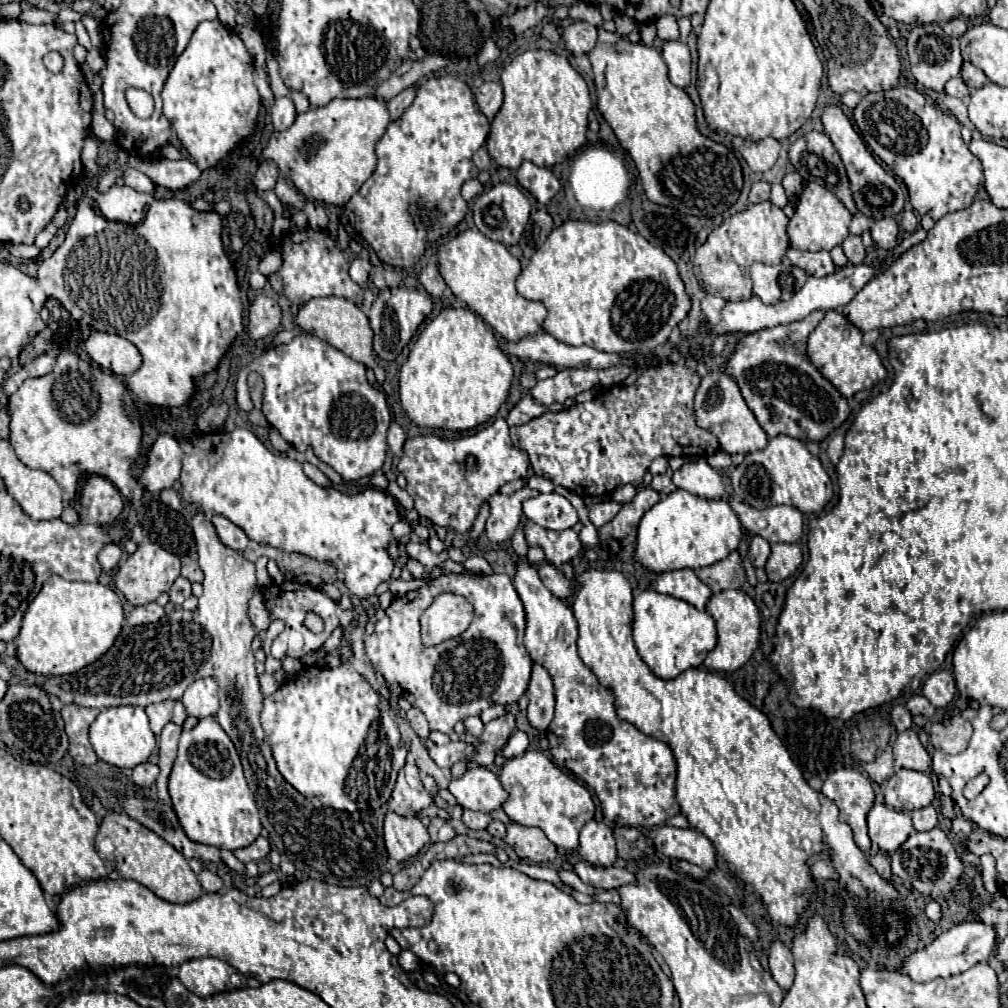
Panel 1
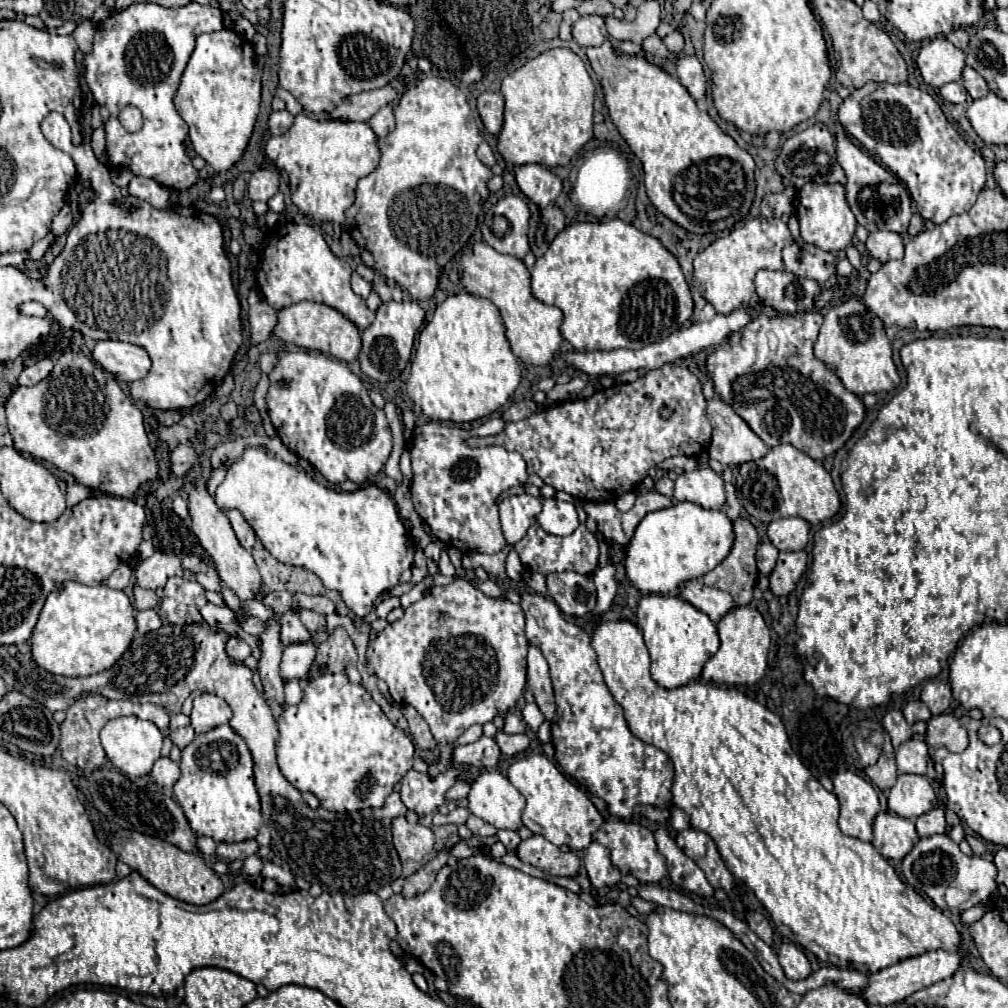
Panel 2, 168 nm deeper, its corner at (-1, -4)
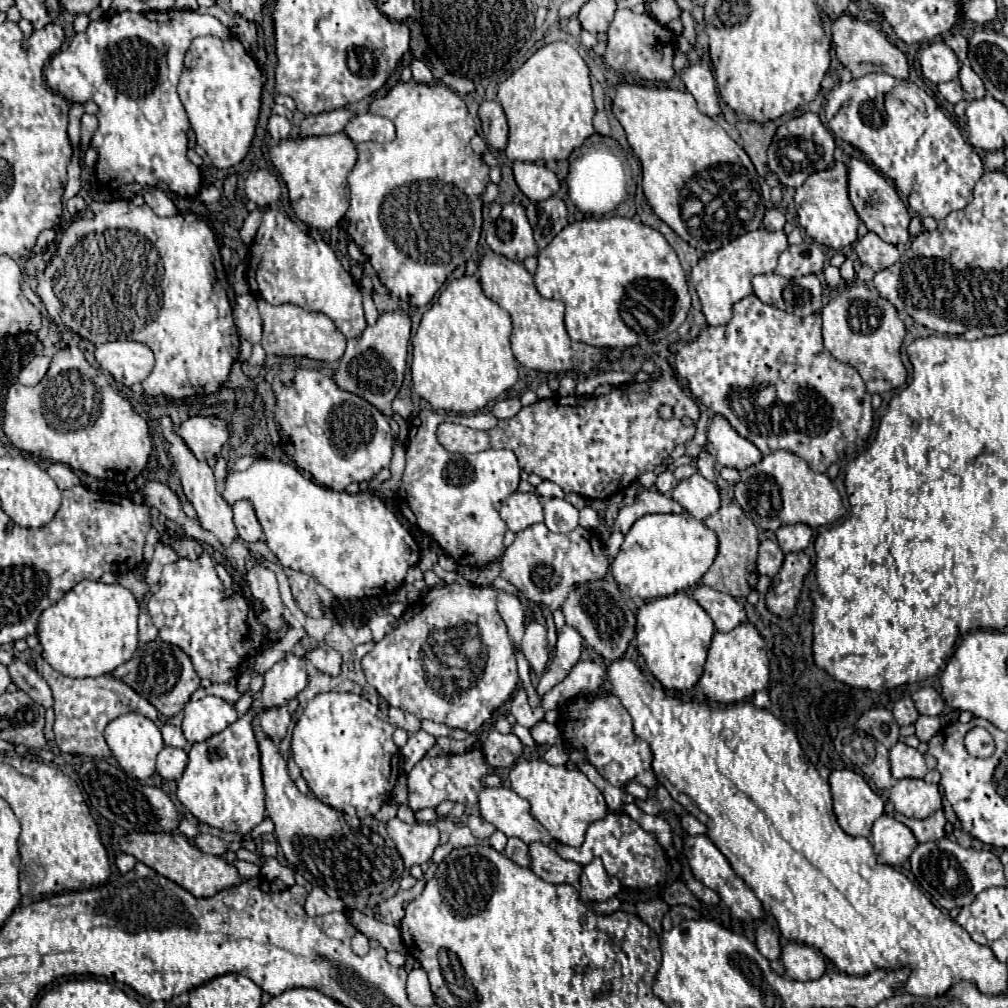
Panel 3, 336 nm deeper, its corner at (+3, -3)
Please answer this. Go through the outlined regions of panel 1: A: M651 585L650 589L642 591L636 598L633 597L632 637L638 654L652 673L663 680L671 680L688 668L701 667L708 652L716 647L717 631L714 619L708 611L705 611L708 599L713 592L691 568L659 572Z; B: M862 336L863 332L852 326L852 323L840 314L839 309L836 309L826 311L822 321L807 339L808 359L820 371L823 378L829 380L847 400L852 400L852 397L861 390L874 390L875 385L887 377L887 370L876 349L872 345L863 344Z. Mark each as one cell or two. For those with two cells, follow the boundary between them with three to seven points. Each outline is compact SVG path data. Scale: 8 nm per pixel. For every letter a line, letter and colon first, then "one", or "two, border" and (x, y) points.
A: two, border (650, 588), (661, 593), (673, 595), (679, 599), (684, 599), (704, 611)
B: one

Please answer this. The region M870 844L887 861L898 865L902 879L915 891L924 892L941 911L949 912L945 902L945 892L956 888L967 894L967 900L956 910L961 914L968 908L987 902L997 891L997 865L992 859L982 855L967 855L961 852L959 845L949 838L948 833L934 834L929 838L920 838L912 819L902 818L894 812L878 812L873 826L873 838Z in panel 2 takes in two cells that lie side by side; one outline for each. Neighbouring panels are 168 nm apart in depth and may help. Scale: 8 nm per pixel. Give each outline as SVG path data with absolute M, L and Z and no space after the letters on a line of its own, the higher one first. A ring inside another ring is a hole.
M878 812L873 826L870 844L887 861L898 865L913 850L920 836L912 819L902 818L894 812Z
M948 833L934 834L929 838L920 838L913 850L905 855L898 870L902 879L909 883L915 891L924 892L941 911L949 912L950 907L945 902L945 892L949 888L956 888L967 894L967 900L956 910L961 914L968 908L987 902L997 891L997 865L992 859L982 855L967 855L961 852L959 845L949 838Z

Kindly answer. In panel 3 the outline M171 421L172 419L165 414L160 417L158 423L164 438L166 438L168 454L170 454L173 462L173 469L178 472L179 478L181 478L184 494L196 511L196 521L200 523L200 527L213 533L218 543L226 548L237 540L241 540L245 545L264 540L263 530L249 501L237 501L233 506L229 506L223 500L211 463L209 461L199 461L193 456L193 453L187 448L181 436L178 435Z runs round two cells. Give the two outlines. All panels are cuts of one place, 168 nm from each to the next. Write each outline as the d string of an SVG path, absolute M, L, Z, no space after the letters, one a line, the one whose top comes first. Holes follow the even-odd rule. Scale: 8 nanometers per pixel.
M165 414L160 417L158 423L164 438L166 438L168 454L170 454L173 462L173 469L178 472L184 494L196 511L196 521L200 523L202 529L213 533L218 543L223 547L230 547L231 543L240 540L233 521L232 506L229 506L220 495L221 489L218 482L216 482L211 463L209 461L199 461L193 456L193 453L187 448L181 436L178 435L171 421L172 419Z
M237 501L232 512L237 534L245 545L264 540L263 530L249 501Z

